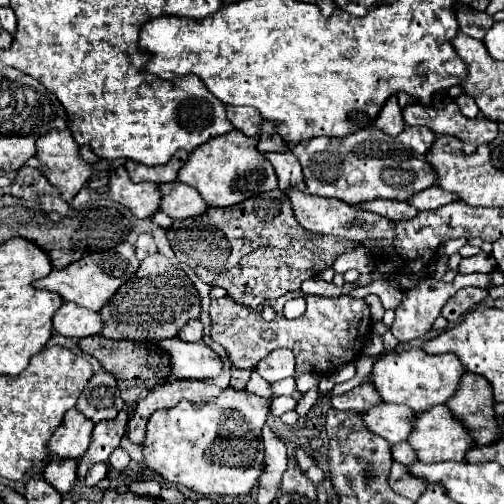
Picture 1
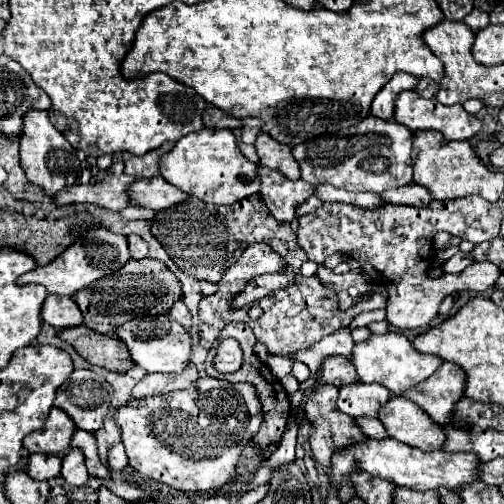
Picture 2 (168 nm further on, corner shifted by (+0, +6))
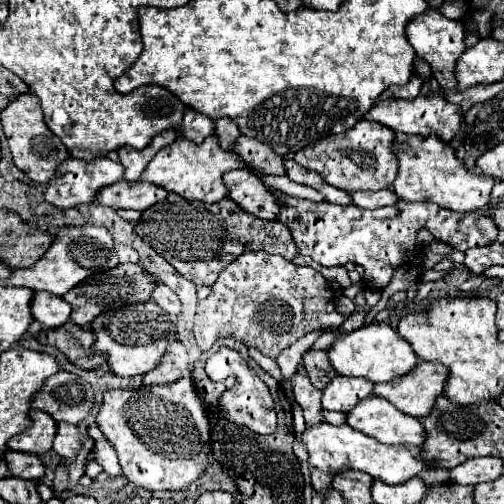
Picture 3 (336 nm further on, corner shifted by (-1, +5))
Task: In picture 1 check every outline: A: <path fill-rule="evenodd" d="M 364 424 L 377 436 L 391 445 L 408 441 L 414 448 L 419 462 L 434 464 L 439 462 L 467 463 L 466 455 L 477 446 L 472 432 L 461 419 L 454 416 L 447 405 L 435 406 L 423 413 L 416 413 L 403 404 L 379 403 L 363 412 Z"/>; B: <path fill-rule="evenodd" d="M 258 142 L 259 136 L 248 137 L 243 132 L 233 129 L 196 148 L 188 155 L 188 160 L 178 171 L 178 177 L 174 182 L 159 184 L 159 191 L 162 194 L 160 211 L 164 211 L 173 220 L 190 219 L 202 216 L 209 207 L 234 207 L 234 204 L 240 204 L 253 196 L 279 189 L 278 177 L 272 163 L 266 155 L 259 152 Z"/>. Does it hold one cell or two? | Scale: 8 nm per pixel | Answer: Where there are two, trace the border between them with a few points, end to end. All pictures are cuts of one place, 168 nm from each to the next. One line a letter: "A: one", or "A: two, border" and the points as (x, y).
A: two, border (417, 413), (413, 427), (407, 440)
B: two, border (176, 179), (193, 187), (209, 206)

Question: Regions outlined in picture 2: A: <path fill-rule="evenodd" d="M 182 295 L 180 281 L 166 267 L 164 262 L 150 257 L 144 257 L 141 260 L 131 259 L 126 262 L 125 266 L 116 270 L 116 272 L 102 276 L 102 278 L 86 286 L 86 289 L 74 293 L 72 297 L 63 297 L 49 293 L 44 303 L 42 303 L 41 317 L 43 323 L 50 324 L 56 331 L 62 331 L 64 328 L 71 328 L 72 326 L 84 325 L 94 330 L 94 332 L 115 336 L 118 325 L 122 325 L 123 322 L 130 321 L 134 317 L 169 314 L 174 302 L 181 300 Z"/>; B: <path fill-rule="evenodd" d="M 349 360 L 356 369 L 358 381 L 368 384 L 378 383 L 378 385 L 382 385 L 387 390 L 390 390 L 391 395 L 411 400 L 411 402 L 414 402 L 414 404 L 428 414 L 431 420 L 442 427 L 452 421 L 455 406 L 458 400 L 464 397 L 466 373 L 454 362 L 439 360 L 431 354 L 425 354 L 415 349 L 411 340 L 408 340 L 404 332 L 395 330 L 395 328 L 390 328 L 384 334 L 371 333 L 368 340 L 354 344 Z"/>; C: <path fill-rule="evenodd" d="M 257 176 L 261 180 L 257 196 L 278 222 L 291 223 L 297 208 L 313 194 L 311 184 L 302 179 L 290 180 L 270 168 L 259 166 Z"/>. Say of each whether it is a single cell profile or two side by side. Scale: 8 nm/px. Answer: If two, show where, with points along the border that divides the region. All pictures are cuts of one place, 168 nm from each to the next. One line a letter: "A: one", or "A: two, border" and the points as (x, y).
A: two, border (72, 297), (81, 311), (83, 324)
B: two, border (443, 361), (423, 381), (406, 389), (399, 396)
C: one

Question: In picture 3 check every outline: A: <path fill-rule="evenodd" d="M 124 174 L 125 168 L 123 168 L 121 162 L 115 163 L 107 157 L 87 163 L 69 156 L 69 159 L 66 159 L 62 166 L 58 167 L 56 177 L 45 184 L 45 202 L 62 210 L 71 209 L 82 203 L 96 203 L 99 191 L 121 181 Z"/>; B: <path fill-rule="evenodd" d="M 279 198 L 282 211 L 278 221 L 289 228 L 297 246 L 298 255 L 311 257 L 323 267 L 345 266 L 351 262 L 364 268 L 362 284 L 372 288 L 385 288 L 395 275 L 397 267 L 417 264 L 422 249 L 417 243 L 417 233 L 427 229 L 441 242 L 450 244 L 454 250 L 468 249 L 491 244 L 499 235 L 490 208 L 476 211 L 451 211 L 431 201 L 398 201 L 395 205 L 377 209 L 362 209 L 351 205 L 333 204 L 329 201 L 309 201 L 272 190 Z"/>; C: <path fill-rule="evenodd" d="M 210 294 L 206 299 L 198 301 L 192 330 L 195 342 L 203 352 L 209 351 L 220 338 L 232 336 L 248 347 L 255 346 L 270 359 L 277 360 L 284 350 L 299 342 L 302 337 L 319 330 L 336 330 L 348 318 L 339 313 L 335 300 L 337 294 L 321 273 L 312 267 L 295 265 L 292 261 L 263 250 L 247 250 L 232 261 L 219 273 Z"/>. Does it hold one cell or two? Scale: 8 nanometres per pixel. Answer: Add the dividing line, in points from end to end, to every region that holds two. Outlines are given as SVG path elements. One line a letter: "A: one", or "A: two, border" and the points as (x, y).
A: one
B: one
C: one

